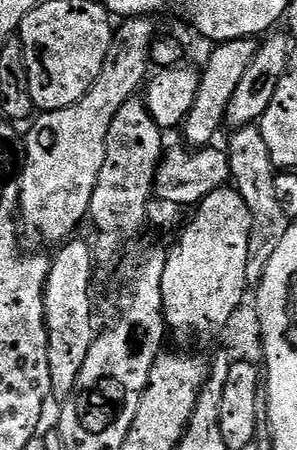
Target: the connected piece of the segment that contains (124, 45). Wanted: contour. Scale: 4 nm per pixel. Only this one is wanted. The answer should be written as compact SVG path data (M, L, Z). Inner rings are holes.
M129 17L121 20L112 34L110 51L106 51L106 63L98 79L94 79L87 95L70 107L41 112L40 118L37 116L27 126L28 137L26 133L22 141L22 168L19 170L18 217L22 225L24 221L25 227L30 232L37 233L44 241L60 243L71 238L75 234L72 232L79 227L80 220L83 222L87 218L90 199L94 199L94 187L98 187L98 175L102 175L102 163L106 159L106 135L110 132L110 123L114 123L114 115L118 115L122 103L126 103L141 92L150 73L152 42L158 36L158 30L152 21L155 20L148 17Z

